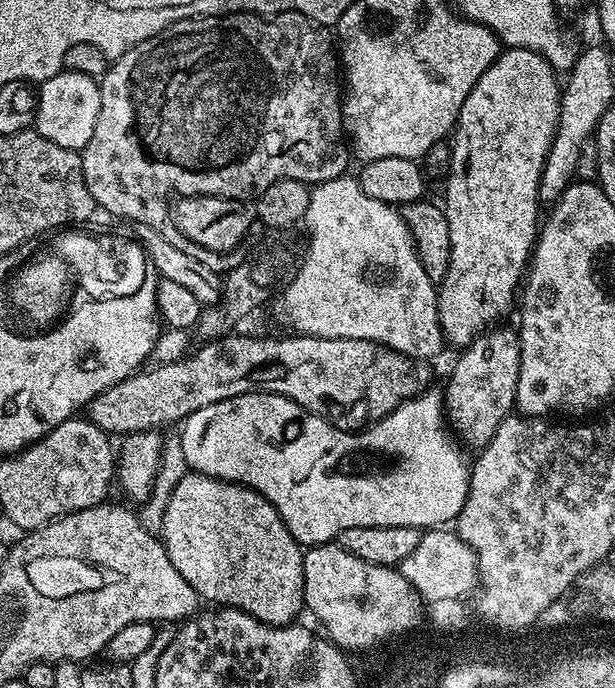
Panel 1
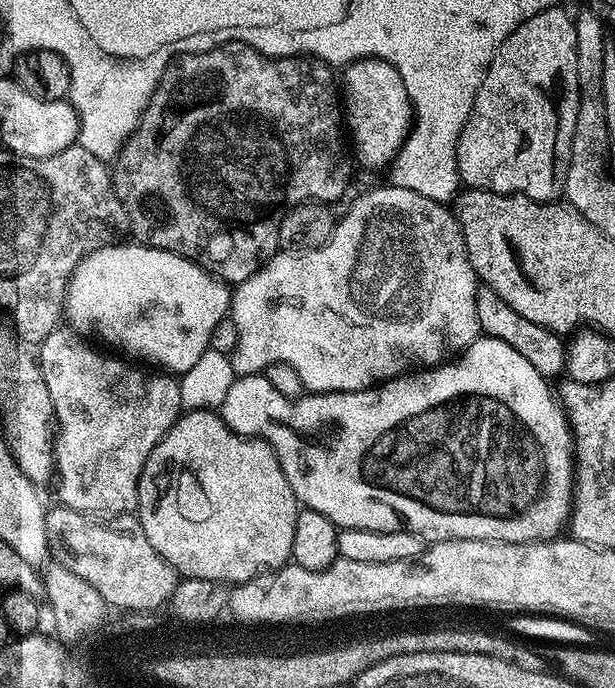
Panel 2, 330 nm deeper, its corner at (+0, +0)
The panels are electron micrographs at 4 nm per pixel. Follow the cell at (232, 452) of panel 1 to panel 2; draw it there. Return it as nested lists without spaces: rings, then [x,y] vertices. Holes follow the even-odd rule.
[[[492,336],[477,338],[469,348],[464,349],[451,362],[445,362],[423,370],[413,371],[396,377],[395,380],[383,381],[371,388],[357,392],[313,392],[301,394],[295,398],[278,394],[262,374],[242,376],[236,379],[226,390],[226,398],[220,403],[219,415],[223,416],[228,427],[240,436],[251,436],[265,440],[274,450],[294,490],[297,501],[310,510],[318,510],[337,529],[357,528],[375,532],[413,532],[425,542],[437,540],[501,540],[511,544],[525,544],[531,540],[550,540],[559,537],[570,508],[570,491],[574,474],[572,459],[572,436],[567,426],[563,409],[557,397],[548,389],[549,381],[514,346],[496,340]]]

